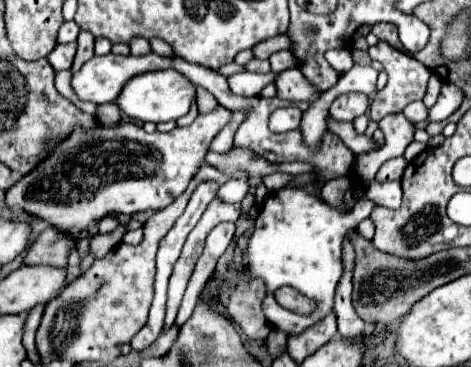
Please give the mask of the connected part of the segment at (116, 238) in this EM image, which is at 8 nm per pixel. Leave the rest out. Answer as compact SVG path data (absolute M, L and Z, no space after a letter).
M119 224L119 228L111 234L95 234L91 238L91 244L89 244L89 250L95 258L103 258L111 248L115 248L119 242L121 242L121 236L125 232L125 226Z

